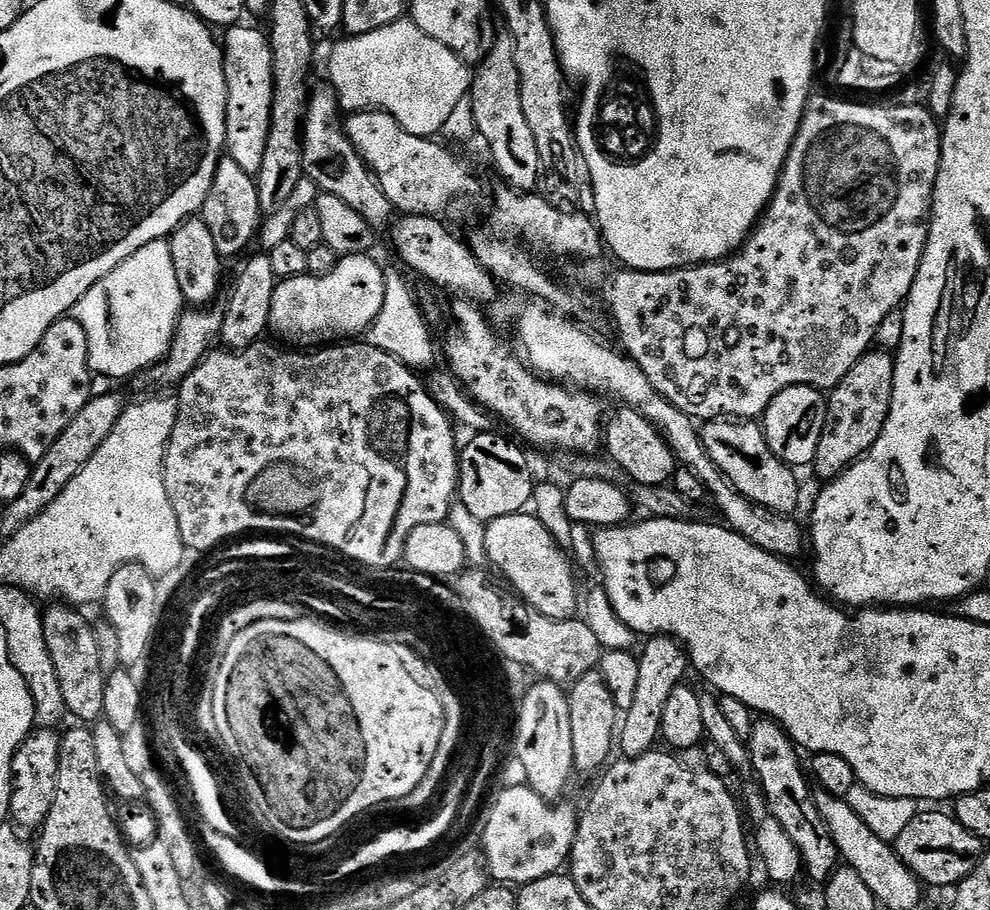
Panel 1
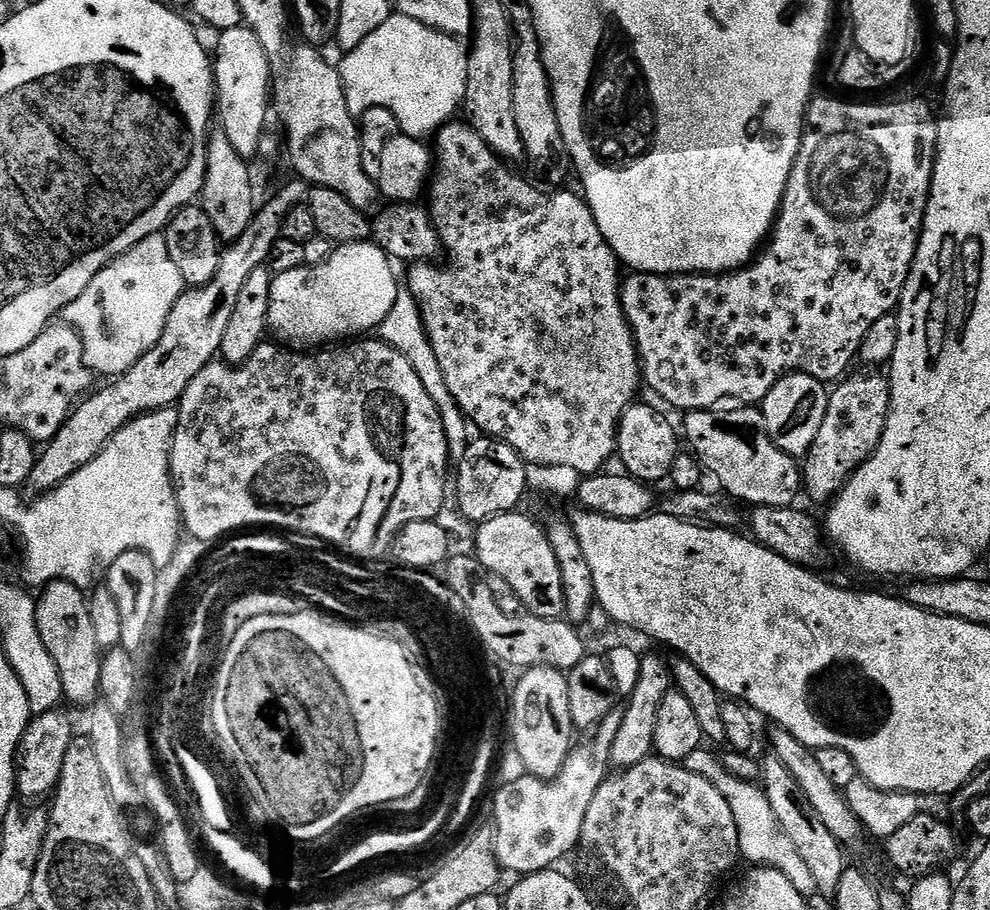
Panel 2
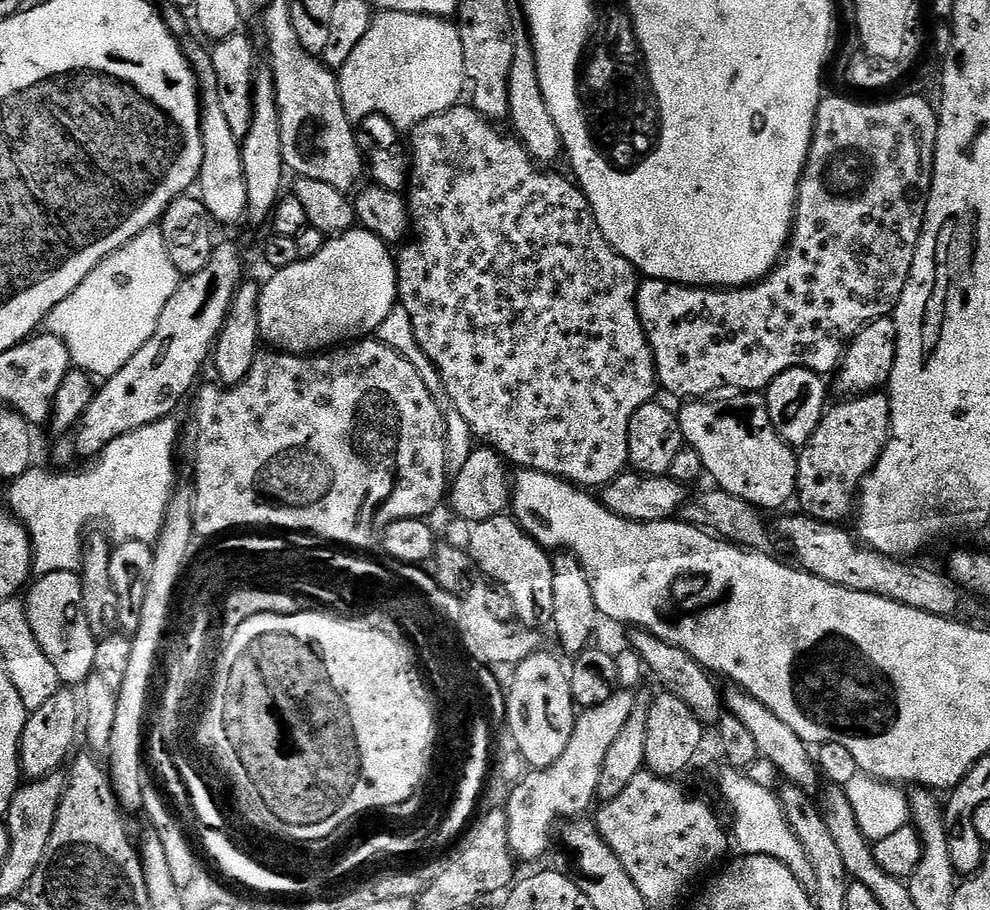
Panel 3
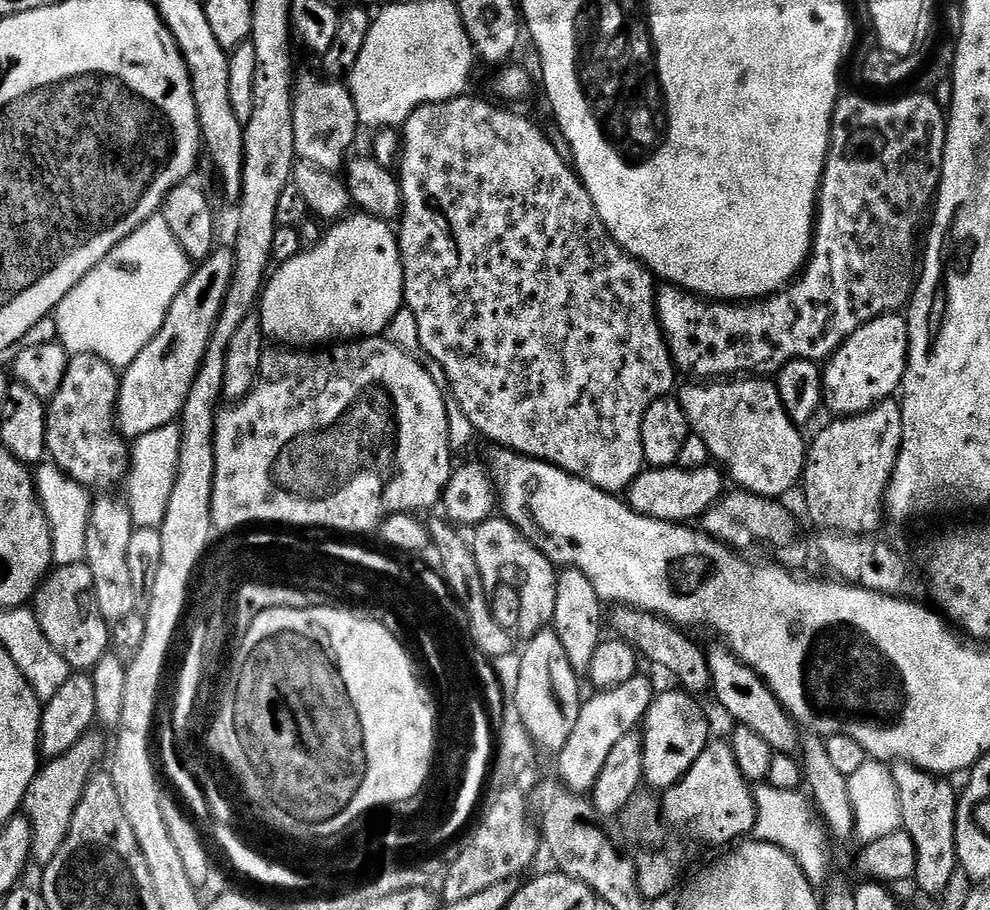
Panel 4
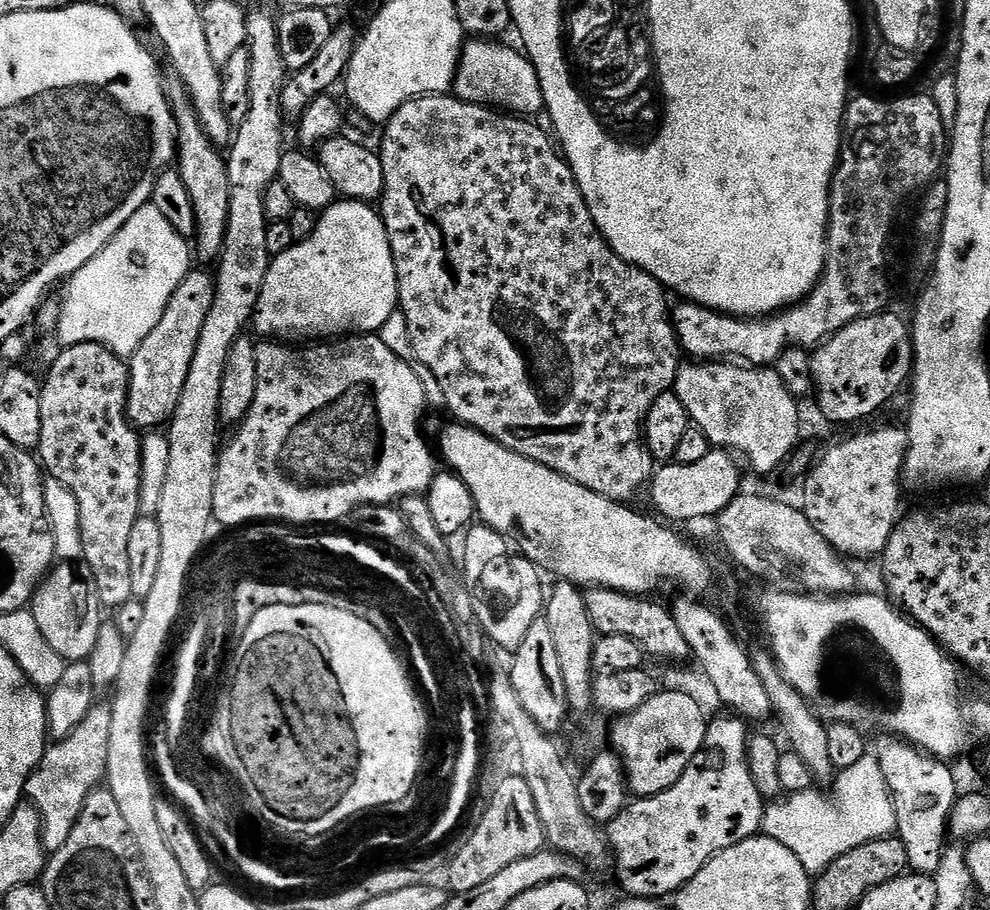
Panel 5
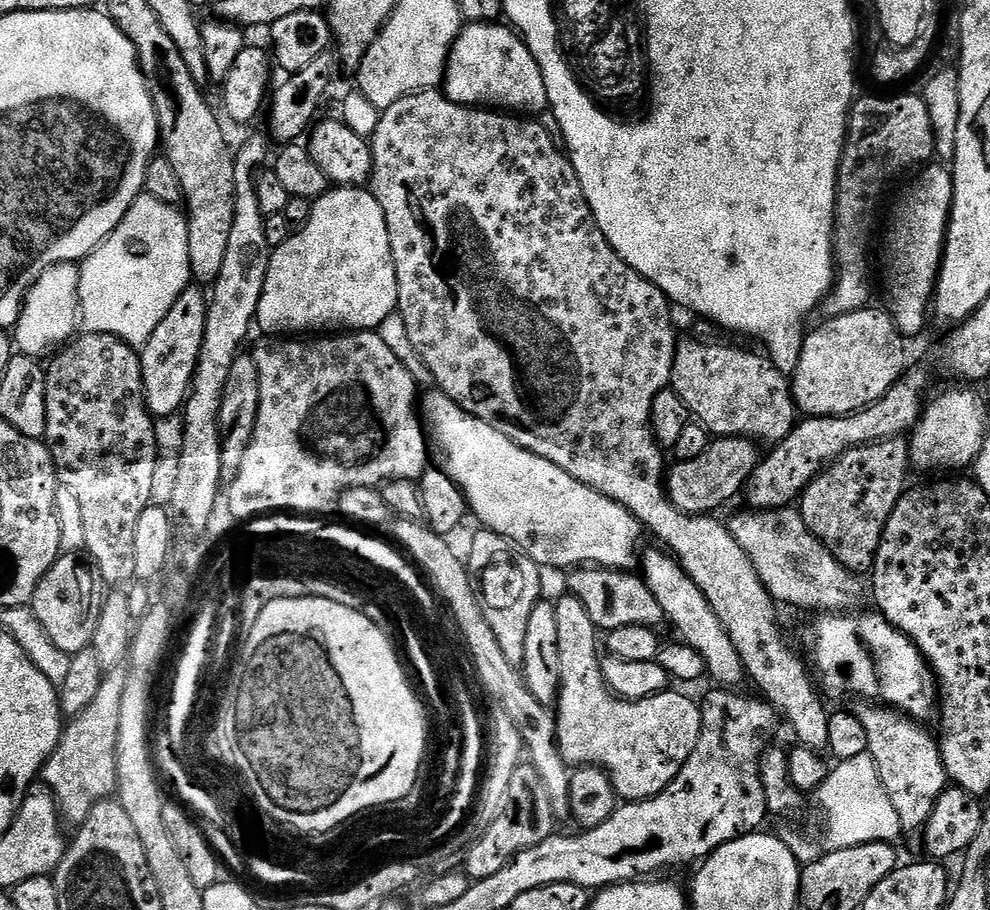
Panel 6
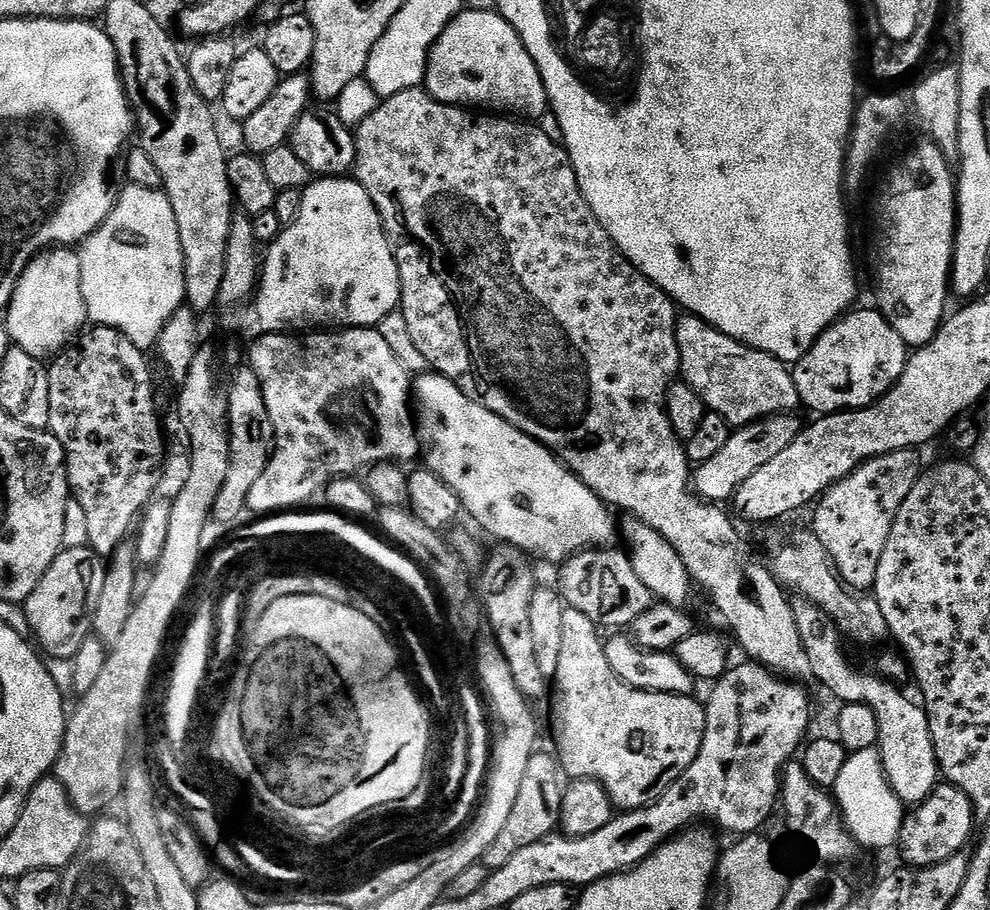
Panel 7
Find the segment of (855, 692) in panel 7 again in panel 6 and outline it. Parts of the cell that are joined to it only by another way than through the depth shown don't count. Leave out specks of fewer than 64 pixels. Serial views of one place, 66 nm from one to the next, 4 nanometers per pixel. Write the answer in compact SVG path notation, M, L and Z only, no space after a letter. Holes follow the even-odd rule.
M868 706L860 717L868 730L867 755L872 756L878 766L882 786L890 802L894 802L894 810L898 810L901 829L908 833L921 827L921 831L931 821L940 795L950 784L937 737L932 737L921 721L887 706Z

